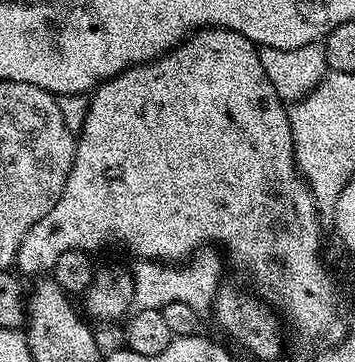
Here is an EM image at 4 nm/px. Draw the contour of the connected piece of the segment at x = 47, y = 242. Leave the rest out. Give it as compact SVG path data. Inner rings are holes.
M203 27L193 35L182 40L169 53L129 67L107 83L99 83L89 96L87 117L81 132L76 135L74 144L74 164L68 173L68 181L64 185L64 193L60 193L60 201L52 205L52 209L28 233L24 233L22 244L18 246L16 259L17 270L23 276L38 275L41 271L49 272L56 265L56 257L66 253L68 249L95 253L109 243L119 243L127 247L138 259L156 259L159 261L182 261L193 256L203 245L226 243L225 254L258 286L257 294L269 303L275 312L281 315L287 324L290 323L302 335L314 339L322 335L334 323L338 315L338 283L332 272L326 268L322 260L322 223L318 202L310 192L310 186L302 178L298 163L294 159L294 142L292 141L292 125L287 104L272 89L272 81L268 81L268 73L264 73L264 65L260 65L259 48L248 37L223 27Z

